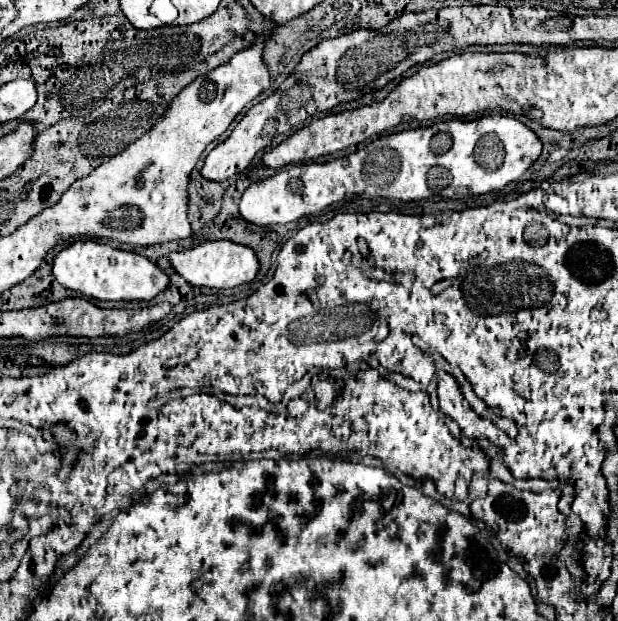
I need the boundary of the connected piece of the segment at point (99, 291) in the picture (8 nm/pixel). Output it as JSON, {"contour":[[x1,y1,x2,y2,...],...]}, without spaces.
{"contour":[[74,241,54,257,52,273,60,285,102,301,134,301,152,299,168,287,164,271,142,255,120,251,96,241]]}

